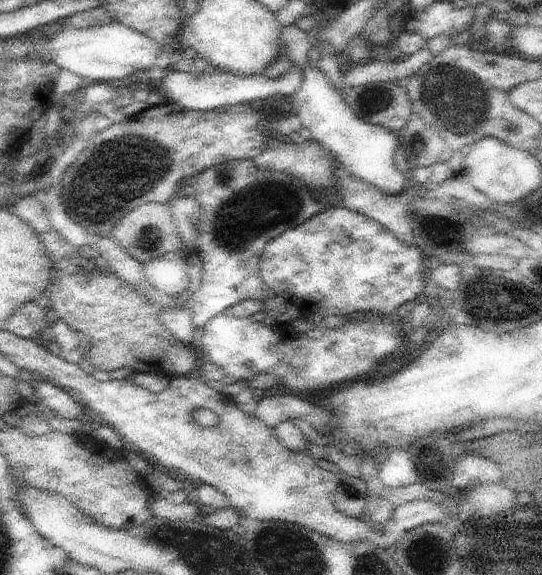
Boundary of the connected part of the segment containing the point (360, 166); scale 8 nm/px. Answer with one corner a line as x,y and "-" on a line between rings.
293,23
283,27
282,38
286,58
290,60
292,66
298,66
302,70
302,86
298,92
290,96
290,102
292,101
293,108
296,108
301,126
308,128
312,138
322,147
326,147
335,160
344,164
352,176
372,182
384,194
398,196
404,190
407,180
407,174
398,170
394,163
396,150
401,147
400,134
360,120
344,100
344,94
336,90
334,83
320,69
319,64
310,65
308,55
312,45
310,33

